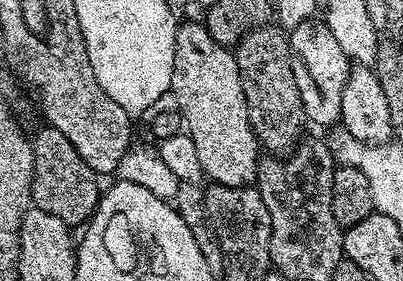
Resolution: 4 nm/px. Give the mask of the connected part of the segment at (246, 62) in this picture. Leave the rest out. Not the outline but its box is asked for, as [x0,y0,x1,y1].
[233,24,308,155]

